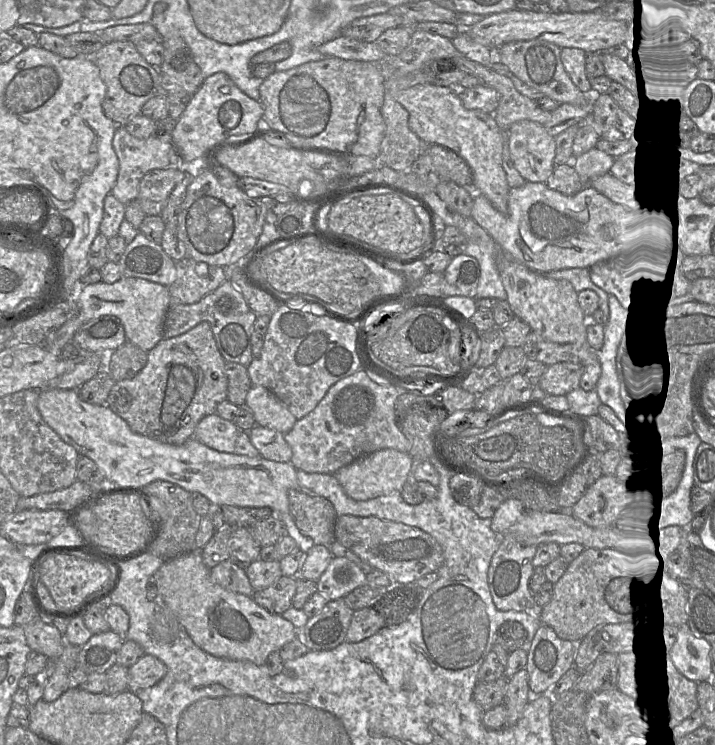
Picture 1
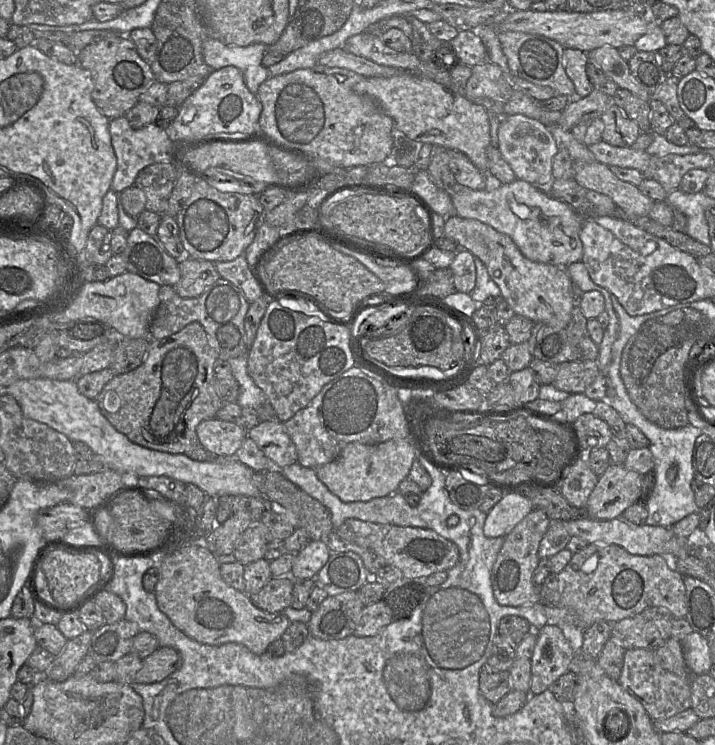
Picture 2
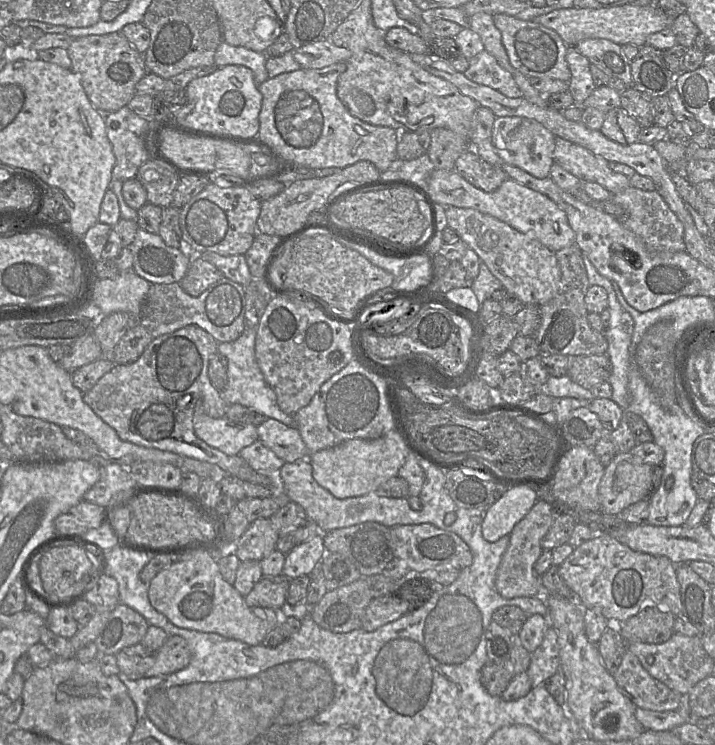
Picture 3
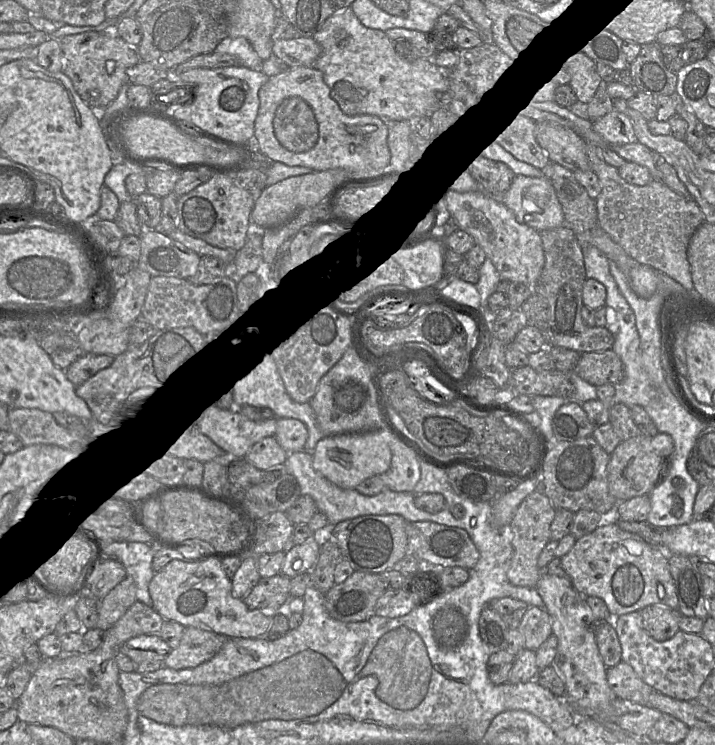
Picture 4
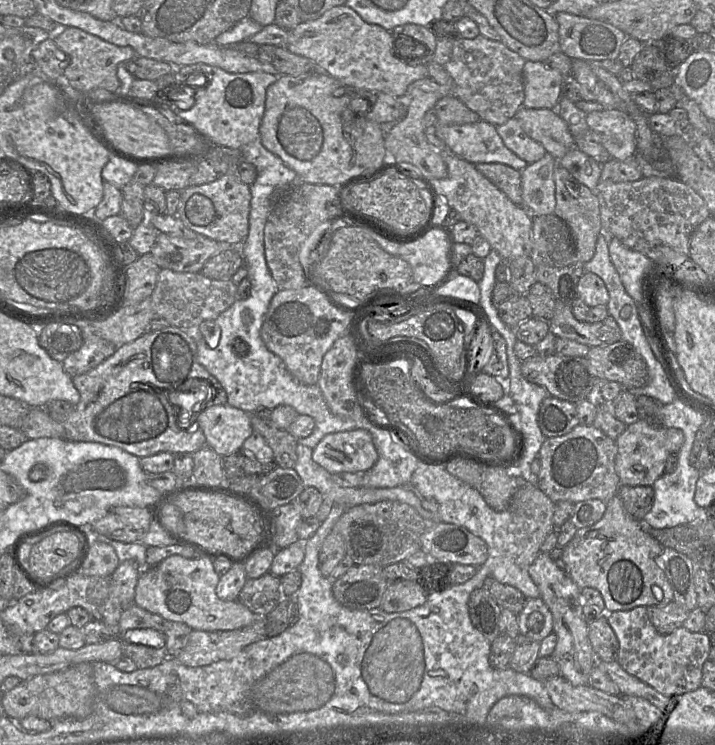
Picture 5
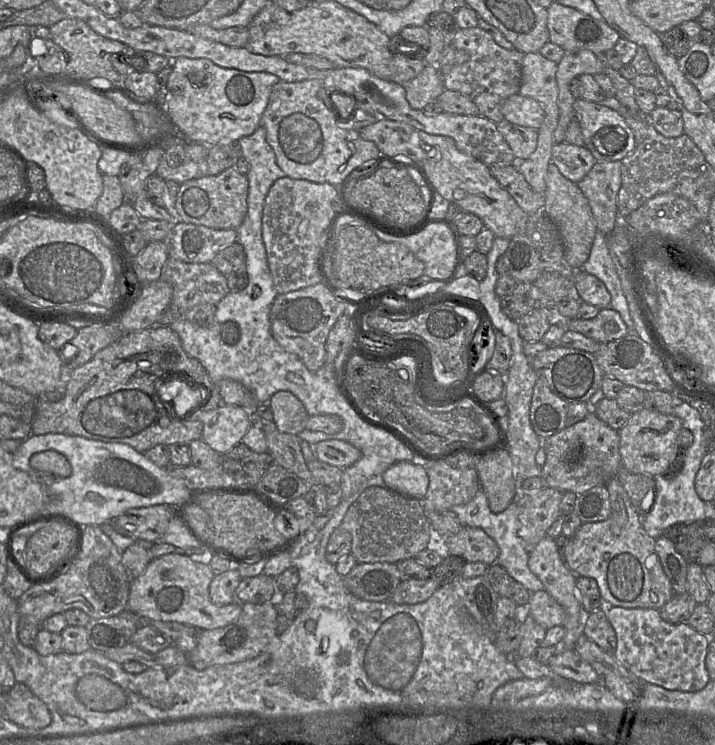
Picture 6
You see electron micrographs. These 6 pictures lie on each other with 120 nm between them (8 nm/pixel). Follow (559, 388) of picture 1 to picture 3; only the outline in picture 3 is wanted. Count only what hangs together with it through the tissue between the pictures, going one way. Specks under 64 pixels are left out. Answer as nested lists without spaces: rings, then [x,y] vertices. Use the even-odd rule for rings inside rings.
[[[568,356],[567,375],[571,380],[586,389],[608,382],[612,373],[612,364],[607,356]]]

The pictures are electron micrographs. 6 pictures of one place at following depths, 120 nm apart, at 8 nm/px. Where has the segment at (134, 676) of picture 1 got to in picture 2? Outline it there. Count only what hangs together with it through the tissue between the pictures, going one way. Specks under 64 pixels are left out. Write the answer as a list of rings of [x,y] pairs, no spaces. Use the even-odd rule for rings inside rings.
[[[159,647],[142,660],[142,668],[136,674],[134,683],[152,684],[160,682],[182,664],[179,652],[172,647]]]

